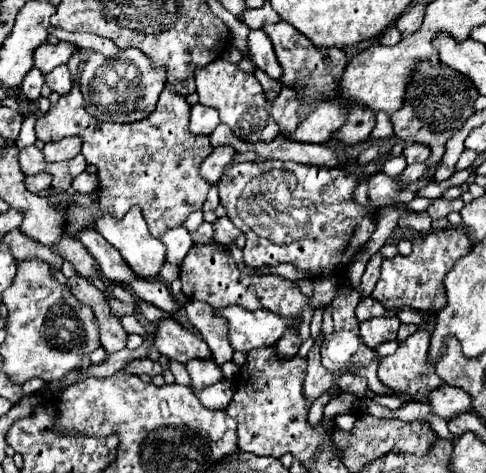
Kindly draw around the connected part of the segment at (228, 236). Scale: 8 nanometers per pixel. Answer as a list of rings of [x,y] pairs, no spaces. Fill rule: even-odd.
[[[226,216],[226,218],[218,218],[214,222],[214,240],[218,244],[224,244],[224,246],[230,246],[234,244],[234,240],[240,236],[242,232],[232,224],[232,220]]]

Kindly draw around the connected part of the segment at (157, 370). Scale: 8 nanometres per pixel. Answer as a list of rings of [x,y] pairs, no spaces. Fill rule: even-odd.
[[[144,358],[144,360],[134,360],[132,364],[128,364],[126,372],[130,374],[148,374],[148,376],[158,376],[162,374],[162,366],[150,358]]]

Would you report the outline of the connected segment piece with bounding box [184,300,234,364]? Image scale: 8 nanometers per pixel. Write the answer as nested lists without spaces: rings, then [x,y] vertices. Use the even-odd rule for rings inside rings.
[[[190,300],[186,306],[188,322],[194,326],[194,330],[202,336],[202,340],[208,344],[212,358],[216,364],[224,364],[232,360],[232,346],[228,340],[228,322],[214,314],[214,308],[204,302]]]

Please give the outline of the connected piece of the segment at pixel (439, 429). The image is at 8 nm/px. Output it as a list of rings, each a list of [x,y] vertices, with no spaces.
[[[430,416],[430,418],[426,418],[428,422],[430,422],[430,426],[436,430],[436,434],[438,436],[444,436],[444,438],[448,438],[448,440],[454,440],[456,436],[452,436],[452,432],[448,430],[448,424],[440,418],[440,416]]]

